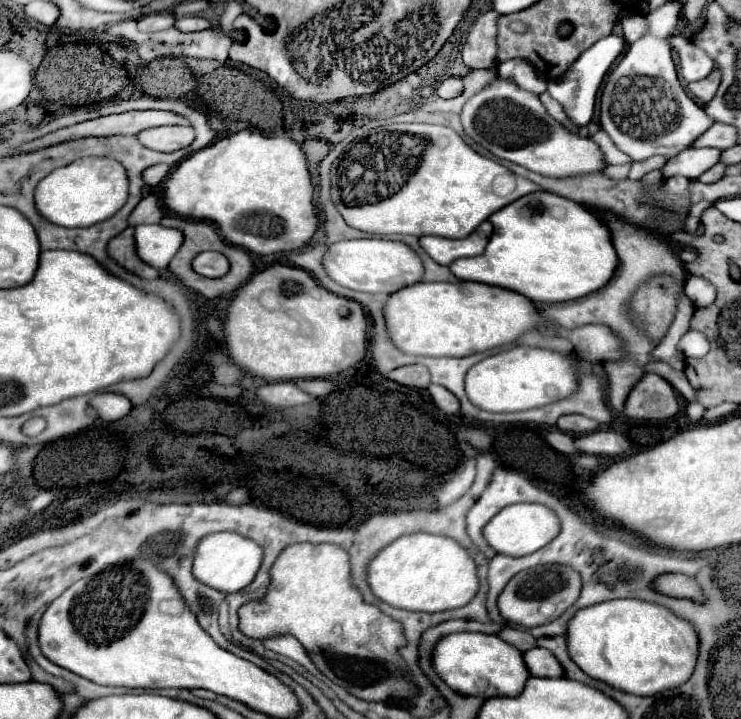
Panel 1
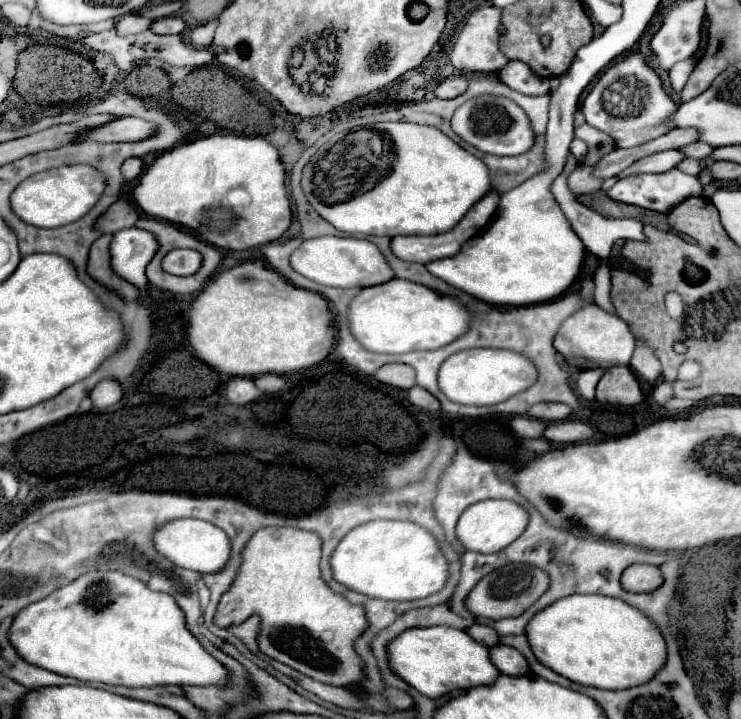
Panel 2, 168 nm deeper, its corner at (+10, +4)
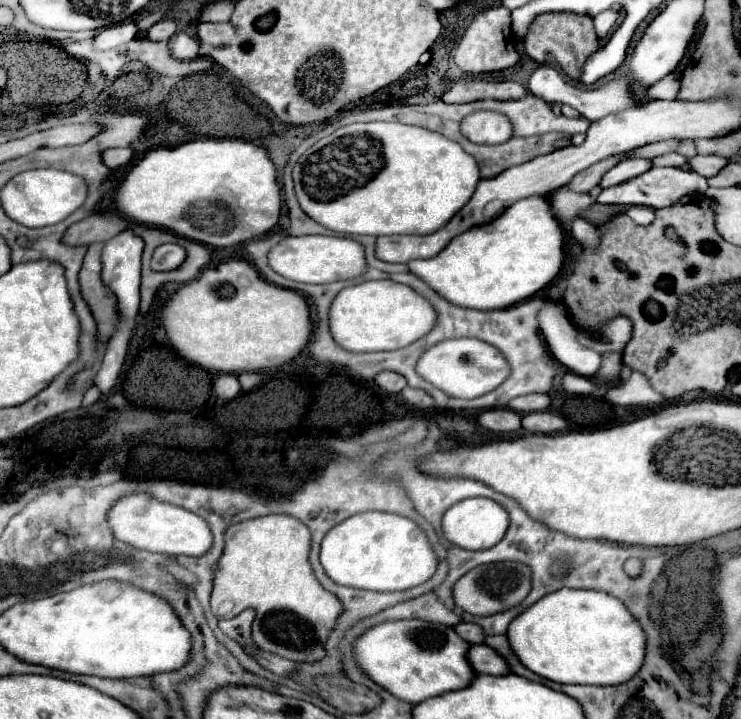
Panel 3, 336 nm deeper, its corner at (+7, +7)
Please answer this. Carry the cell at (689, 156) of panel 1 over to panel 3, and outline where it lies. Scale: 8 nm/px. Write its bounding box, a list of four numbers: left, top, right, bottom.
[601,158,653,188]

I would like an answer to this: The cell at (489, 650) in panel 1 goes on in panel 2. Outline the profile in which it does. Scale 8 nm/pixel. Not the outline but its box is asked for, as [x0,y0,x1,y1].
[388,627,500,699]

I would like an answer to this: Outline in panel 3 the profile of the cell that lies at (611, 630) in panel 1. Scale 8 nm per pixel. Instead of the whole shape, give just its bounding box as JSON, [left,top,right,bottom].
[507,588,647,684]

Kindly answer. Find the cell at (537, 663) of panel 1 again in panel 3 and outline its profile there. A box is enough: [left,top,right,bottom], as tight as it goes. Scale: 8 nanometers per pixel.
[469,644,509,676]

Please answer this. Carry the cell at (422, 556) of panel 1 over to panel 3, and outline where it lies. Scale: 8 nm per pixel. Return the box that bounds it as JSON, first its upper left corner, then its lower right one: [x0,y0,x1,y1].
[321,512,439,592]

